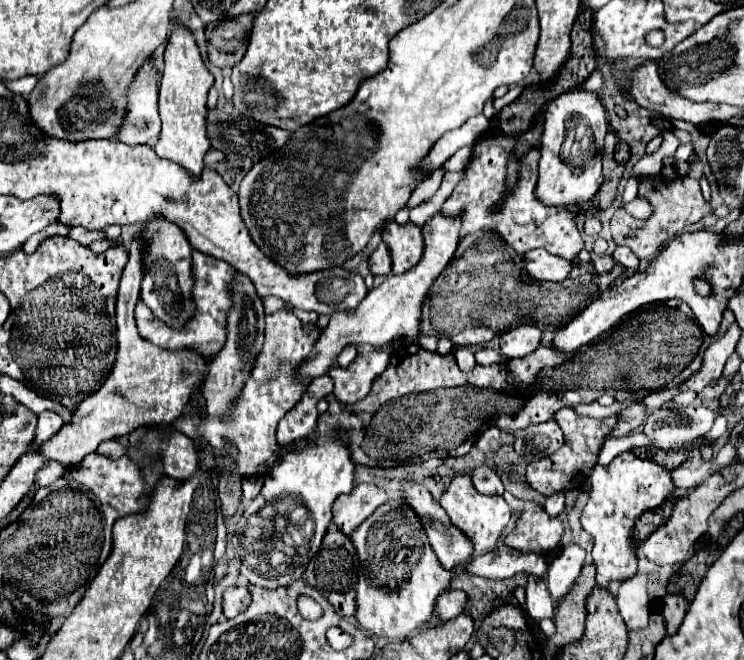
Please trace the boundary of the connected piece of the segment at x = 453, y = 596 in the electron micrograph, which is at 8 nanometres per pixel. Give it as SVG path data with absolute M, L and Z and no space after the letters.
M448 590L446 594L442 594L442 598L438 598L438 610L436 614L442 616L444 620L456 618L464 612L468 604L468 594L462 590Z

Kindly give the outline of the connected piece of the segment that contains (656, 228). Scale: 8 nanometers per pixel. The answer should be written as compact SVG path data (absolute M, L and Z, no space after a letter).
M654 176L654 178L642 178L640 180L640 196L644 196L644 198L648 198L652 202L654 216L648 222L640 222L640 220L632 218L628 212L624 212L622 208L616 210L616 214L614 214L614 242L630 246L632 252L638 258L646 258L646 260L652 254L658 254L658 246L662 242L668 242L670 238L680 236L690 224L696 224L708 212L712 212L712 208L708 206L708 202L704 200L704 196L700 192L698 180L694 180L690 176L672 180L672 182L664 182L658 176Z

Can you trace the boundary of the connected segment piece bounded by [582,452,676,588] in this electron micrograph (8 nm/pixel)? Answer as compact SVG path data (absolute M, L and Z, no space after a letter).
M632 452L618 454L608 466L596 464L592 474L592 490L590 500L582 514L582 526L586 532L594 536L594 566L596 566L596 582L602 588L608 588L610 582L624 582L632 578L638 570L638 544L632 538L634 522L646 512L658 508L674 490L674 482L670 470L652 462L634 456Z

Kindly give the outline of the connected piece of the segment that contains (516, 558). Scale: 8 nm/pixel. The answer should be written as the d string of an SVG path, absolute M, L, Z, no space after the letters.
M502 544L502 548L498 548L496 552L488 552L484 556L472 558L464 566L464 570L476 576L486 576L486 578L510 578L518 572L540 576L540 572L548 570L548 564L544 554L538 554L538 552L524 554Z

